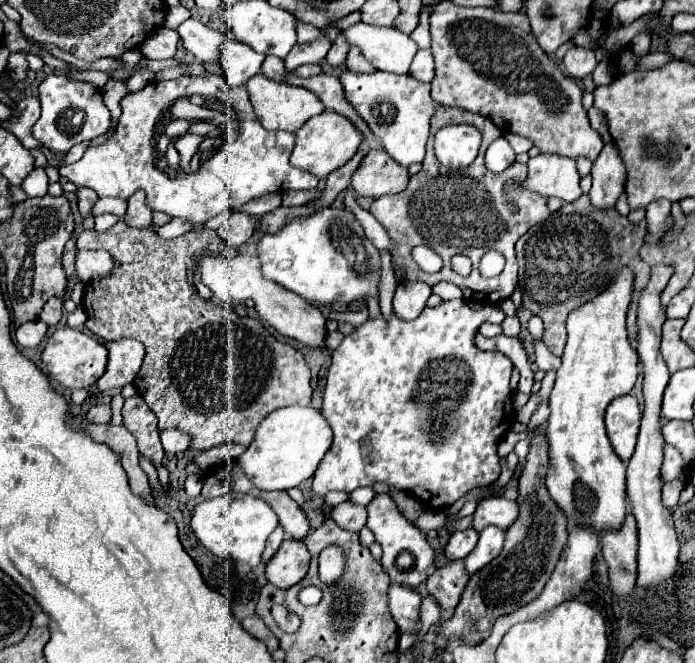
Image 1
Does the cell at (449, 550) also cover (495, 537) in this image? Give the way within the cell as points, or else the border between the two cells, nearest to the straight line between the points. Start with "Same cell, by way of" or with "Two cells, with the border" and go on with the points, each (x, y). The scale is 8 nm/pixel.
Two cells, with the border (463, 560), (470, 554), (470, 551), (472, 551), (472, 549), (476, 547), (479, 539), (479, 532)

